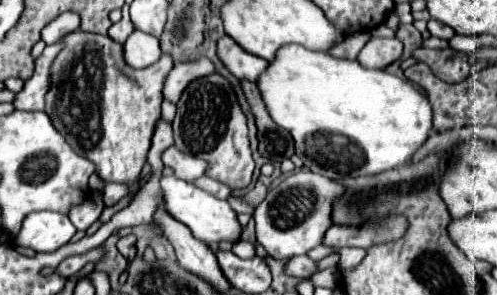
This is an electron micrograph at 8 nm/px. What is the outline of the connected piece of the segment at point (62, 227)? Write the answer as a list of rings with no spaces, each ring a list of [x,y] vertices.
[[[30,213],[16,237],[16,243],[22,247],[32,247],[38,253],[52,253],[66,245],[76,227],[62,213]]]

